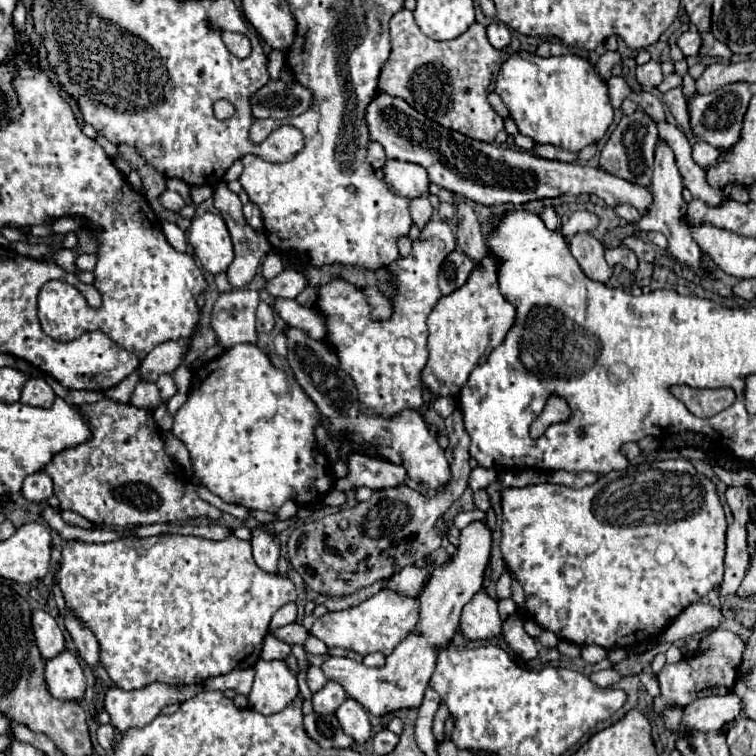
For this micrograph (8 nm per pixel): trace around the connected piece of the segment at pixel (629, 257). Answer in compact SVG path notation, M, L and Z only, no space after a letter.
M623 247L607 249L605 257L607 257L607 263L609 263L609 265L617 265L617 263L619 263L619 265L623 265L627 271L631 271L631 273L635 273L637 267L639 267L639 261L637 261L635 253L629 251L629 249L623 249Z

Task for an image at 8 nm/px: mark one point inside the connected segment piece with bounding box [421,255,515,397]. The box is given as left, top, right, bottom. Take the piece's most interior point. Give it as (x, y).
(464, 327)

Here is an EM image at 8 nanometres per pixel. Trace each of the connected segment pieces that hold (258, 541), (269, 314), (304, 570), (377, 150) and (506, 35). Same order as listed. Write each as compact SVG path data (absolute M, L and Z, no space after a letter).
M253 529L253 557L255 563L267 571L267 573L279 573L277 571L277 559L279 559L279 547L273 541L273 533L265 531L265 529Z
M259 303L257 307L257 333L269 333L275 325L275 313L273 307L269 307L267 303Z
M457 409L445 419L449 437L447 459L451 465L451 483L433 497L427 497L407 485L393 489L377 489L373 495L351 509L341 509L319 521L297 525L289 537L289 561L303 577L305 585L327 597L347 597L361 587L369 587L379 579L389 579L407 565L421 563L427 555L441 547L437 521L449 505L467 489L471 465L471 437L463 427L463 411Z
M369 143L369 149L367 149L367 161L373 165L373 169L381 169L387 161L385 157L385 151L379 143Z
M493 21L487 27L487 37L489 37L489 43L495 49L505 49L511 43L511 31L509 31L509 27L505 23L499 23L499 21Z

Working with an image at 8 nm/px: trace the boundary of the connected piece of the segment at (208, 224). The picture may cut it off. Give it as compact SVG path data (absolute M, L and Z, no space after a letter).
M205 213L191 221L189 243L201 265L213 275L225 273L233 261L231 237L223 217L217 213Z

